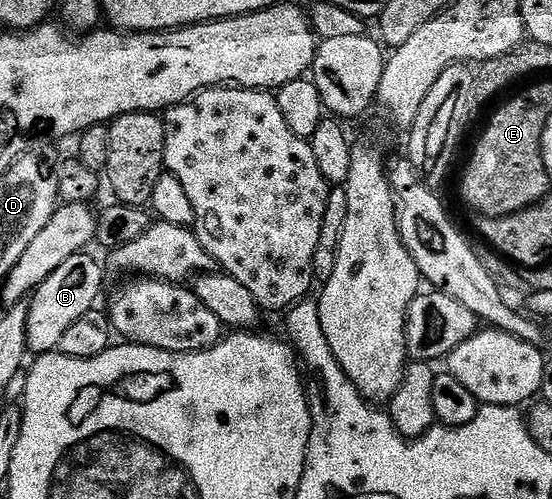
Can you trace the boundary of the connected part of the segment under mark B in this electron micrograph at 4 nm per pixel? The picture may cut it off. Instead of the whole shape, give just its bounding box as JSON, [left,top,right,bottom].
[26,254,103,355]

